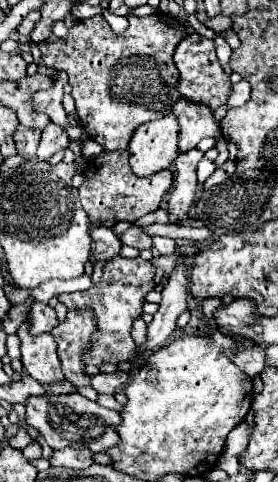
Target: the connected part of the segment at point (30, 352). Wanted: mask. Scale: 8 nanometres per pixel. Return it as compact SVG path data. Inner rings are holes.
M29 315L19 327L17 335L21 339L21 361L25 371L43 383L51 383L57 379L63 379L61 373L61 363L57 357L57 343L51 337L51 333L45 335L31 335L29 333Z

